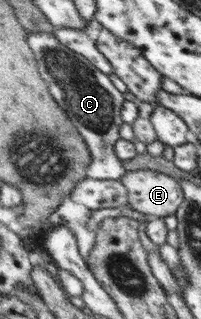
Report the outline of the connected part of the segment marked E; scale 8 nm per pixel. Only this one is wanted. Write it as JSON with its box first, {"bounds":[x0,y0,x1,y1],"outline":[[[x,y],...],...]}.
{"bounds":[120,171,184,218],"outline":[[[129,171],[120,179],[127,189],[128,207],[150,218],[175,215],[184,200],[179,180],[152,171]]]}

